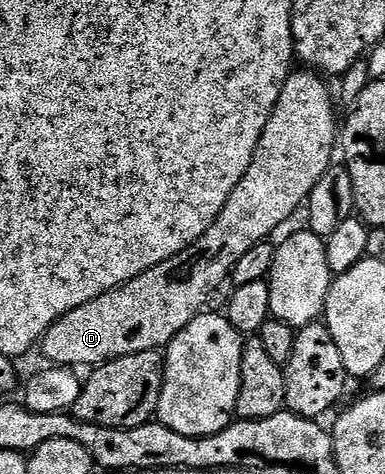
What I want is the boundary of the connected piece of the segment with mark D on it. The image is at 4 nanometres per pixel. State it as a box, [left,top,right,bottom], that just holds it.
[42,71,338,367]

